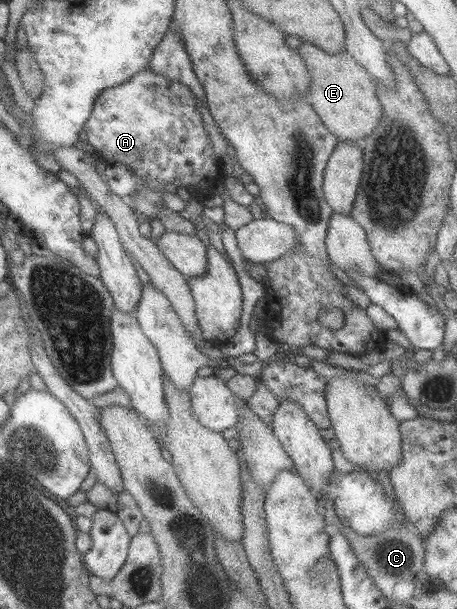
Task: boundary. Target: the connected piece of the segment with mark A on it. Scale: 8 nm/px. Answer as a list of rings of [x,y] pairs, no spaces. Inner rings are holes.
[[[145,70],[134,74],[131,78],[128,78],[123,84],[115,85],[112,87],[107,87],[102,93],[99,93],[99,96],[95,99],[95,108],[92,110],[91,118],[87,120],[85,124],[84,131],[87,133],[87,143],[96,150],[99,157],[102,158],[102,161],[123,164],[129,168],[129,172],[137,178],[143,180],[143,185],[135,191],[135,194],[131,194],[128,199],[132,199],[131,208],[135,212],[139,212],[139,215],[142,219],[153,219],[156,218],[156,214],[164,206],[163,199],[161,198],[161,192],[165,191],[165,184],[175,184],[177,188],[182,187],[186,188],[192,195],[197,196],[199,199],[202,199],[200,194],[205,194],[211,186],[215,186],[215,182],[219,180],[219,176],[223,177],[221,174],[221,162],[215,158],[215,151],[213,151],[213,145],[211,145],[211,139],[207,135],[207,128],[203,125],[203,117],[199,115],[197,111],[197,96],[192,92],[192,90],[182,82],[173,82],[152,70]]]

